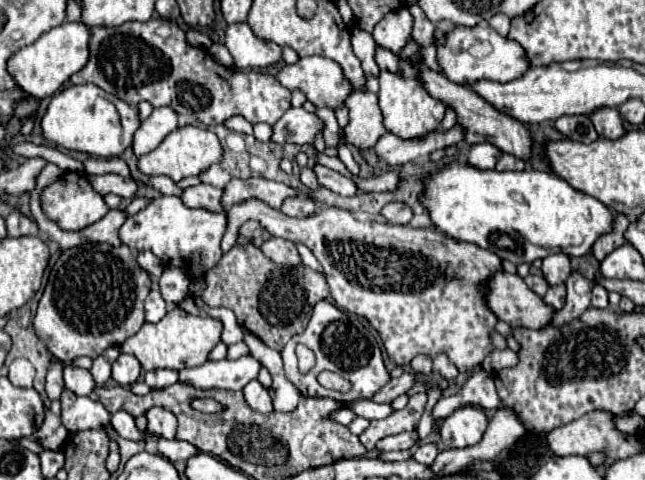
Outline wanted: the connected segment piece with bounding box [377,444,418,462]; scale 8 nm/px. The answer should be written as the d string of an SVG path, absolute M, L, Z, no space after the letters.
M415 444L412 448L405 451L382 452L377 458L382 461L390 462L407 460L412 457L412 454L414 454L414 450L416 450L416 448L418 448L418 444Z

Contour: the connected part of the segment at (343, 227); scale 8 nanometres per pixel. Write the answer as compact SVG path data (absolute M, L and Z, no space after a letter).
M246 200L242 204L236 204L236 208L228 210L228 230L220 244L224 254L236 244L238 228L246 220L260 222L260 226L276 238L308 246L322 264L324 278L328 282L334 304L344 312L364 316L370 326L376 328L376 332L380 334L388 358L394 364L408 366L418 354L426 354L430 358L434 358L436 354L446 354L464 374L478 368L482 360L494 350L490 334L494 332L498 318L486 306L486 298L490 292L486 286L494 274L460 274L460 268L472 270L486 266L492 258L488 250L476 248L476 244L460 244L456 240L448 240L448 236L436 232L434 228L416 230L410 224L394 226L384 222L358 220L356 216L352 216L350 210L342 208L322 208L306 218L290 218L284 216L280 210L268 208L268 204L260 200Z

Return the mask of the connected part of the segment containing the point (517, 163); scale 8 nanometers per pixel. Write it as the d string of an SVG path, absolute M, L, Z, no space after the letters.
M502 154L502 158L496 164L496 170L500 170L500 172L504 172L504 170L518 170L518 168L522 168L522 160L514 158L512 154Z

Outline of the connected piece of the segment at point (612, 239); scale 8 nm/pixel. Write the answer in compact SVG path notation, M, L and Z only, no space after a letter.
M614 214L614 226L610 232L602 234L596 242L594 242L594 256L598 260L602 260L608 252L612 252L614 248L620 248L622 244L626 244L624 240L624 228L628 228L628 218L624 214Z

